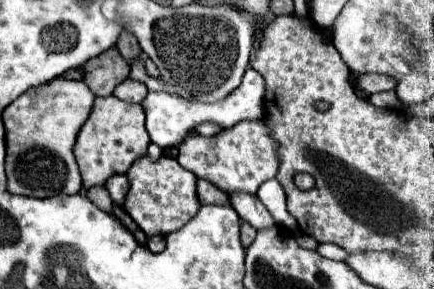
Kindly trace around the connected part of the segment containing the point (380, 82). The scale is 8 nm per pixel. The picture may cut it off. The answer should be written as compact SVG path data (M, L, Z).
M364 74L358 78L356 86L370 96L370 94L376 94L382 90L394 90L396 80L392 80L390 76L384 76L384 74Z

